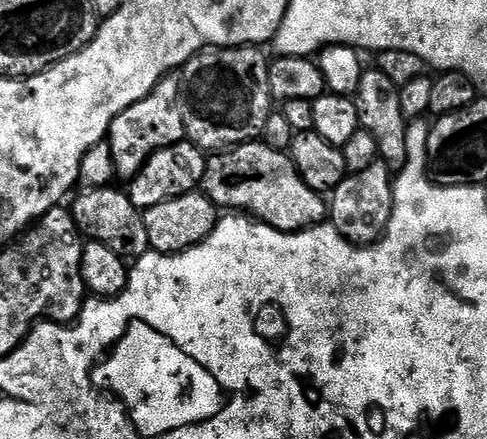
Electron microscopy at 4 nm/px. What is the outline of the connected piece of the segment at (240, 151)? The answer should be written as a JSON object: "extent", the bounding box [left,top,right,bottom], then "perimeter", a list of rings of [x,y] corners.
{"extent":[202,139,328,233],"perimeter":[[[260,139],[209,156],[202,192],[221,210],[243,211],[284,233],[311,229],[328,217],[328,201],[304,182],[291,156]]]}

